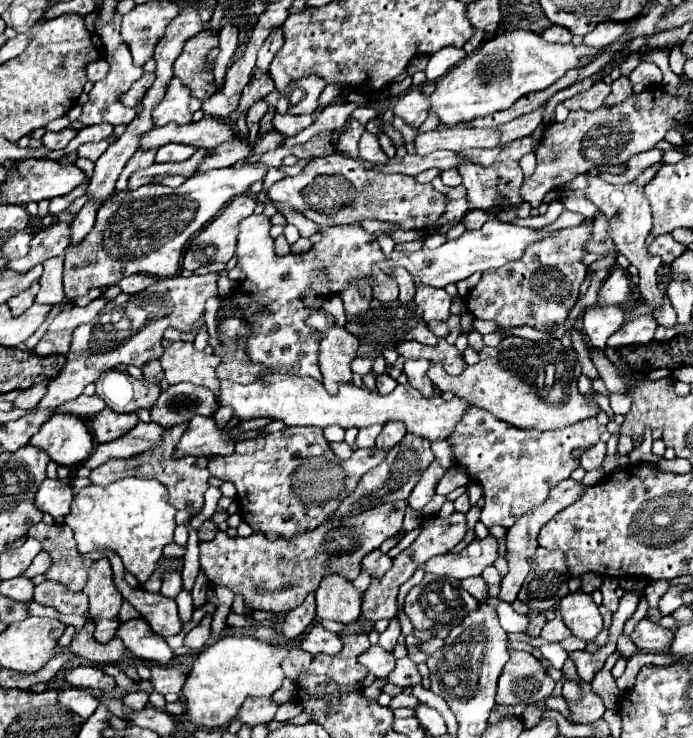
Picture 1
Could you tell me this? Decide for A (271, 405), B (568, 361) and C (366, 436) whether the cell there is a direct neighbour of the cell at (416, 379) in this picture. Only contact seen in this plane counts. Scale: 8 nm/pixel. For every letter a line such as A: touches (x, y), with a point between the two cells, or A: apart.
A: touches (420, 390)
B: touches (430, 379)
C: apart

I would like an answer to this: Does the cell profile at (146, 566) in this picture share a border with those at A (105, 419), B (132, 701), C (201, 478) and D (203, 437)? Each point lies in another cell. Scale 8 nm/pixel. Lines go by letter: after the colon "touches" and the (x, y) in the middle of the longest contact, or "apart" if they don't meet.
A: apart
B: apart
C: touches (145, 478)
D: apart

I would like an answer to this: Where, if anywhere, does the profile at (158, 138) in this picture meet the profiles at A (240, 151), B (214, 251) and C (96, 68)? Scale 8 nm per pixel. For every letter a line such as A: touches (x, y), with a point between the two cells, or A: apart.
A: touches (223, 143)
B: apart
C: apart

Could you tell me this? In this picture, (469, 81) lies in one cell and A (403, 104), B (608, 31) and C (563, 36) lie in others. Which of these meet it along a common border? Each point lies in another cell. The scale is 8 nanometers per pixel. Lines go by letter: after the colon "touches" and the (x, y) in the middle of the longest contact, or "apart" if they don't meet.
A: touches (429, 105)
B: touches (591, 46)
C: touches (552, 42)

